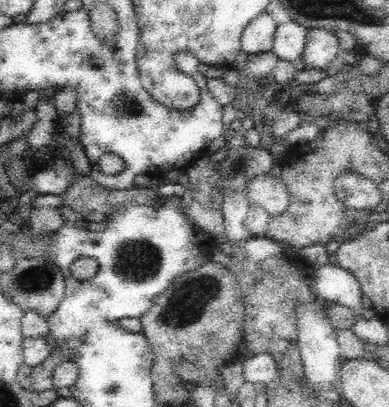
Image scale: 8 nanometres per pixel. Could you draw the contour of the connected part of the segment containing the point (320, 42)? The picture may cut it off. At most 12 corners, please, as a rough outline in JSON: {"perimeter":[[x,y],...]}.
{"perimeter":[[310,28],[302,60],[305,68],[327,68],[341,54],[332,31]]}

